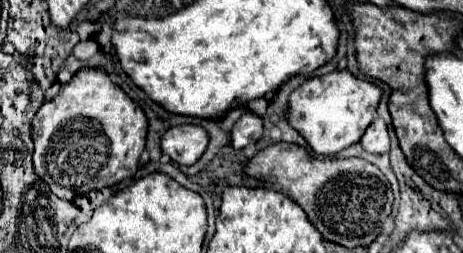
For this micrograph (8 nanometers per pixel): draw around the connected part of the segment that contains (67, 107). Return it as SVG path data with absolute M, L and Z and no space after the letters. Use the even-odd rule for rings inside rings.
M81 69L51 101L43 103L33 117L33 169L59 199L73 201L89 191L99 191L103 187L113 187L123 179L131 179L139 167L139 155L145 149L145 135L147 119L143 111L115 83L111 83L107 73L99 69Z

